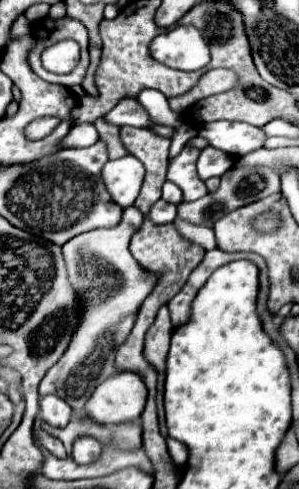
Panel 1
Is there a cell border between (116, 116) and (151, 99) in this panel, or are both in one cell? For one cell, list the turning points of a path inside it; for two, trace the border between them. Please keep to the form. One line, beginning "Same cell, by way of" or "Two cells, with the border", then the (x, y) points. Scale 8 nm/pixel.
Two cells, with the border (135, 95), (139, 99), (139, 102), (141, 102), (141, 104), (147, 109), (149, 116), (156, 123)

